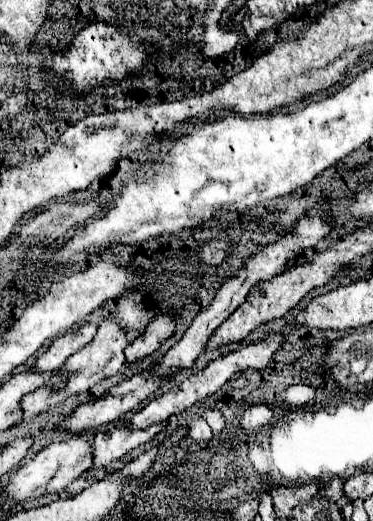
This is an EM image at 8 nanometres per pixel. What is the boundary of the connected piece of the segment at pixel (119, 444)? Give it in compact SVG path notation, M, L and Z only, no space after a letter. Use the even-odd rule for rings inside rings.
M162 422L162 424L154 424L146 430L136 430L130 424L116 424L106 430L100 430L98 436L94 436L94 440L92 440L94 466L106 466L114 460L120 460L124 454L128 454L136 446L152 440L166 426L168 426L168 422Z

